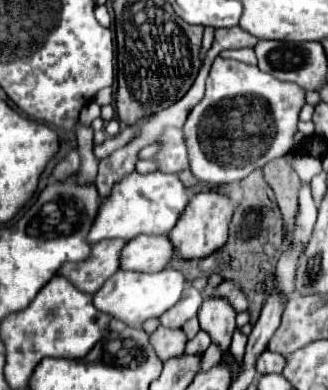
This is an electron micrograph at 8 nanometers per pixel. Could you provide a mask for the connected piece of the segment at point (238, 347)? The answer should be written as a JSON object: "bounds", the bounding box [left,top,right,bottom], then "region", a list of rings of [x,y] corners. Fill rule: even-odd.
{"bounds":[230,329,246,365],"region":[[[236,329],[234,335],[232,335],[232,343],[230,343],[230,355],[232,355],[232,359],[234,359],[238,365],[242,363],[244,347],[246,347],[246,335],[240,333],[240,329]]]}

